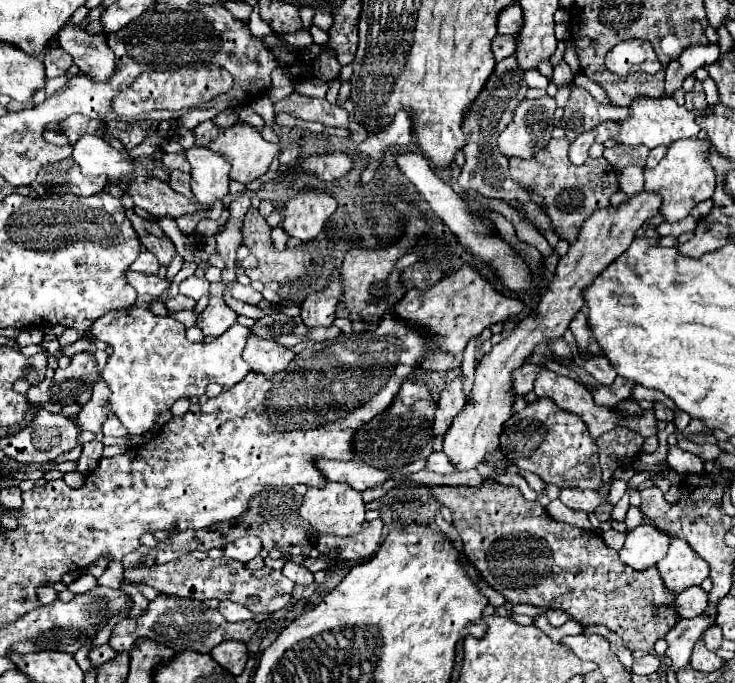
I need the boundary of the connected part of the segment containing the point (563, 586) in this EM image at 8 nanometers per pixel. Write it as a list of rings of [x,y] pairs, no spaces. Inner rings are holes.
[[[485,481],[481,489],[477,487],[435,487],[435,497],[443,505],[451,505],[453,513],[459,513],[459,527],[455,527],[463,539],[463,553],[467,561],[479,571],[479,575],[509,603],[525,603],[541,609],[565,611],[583,627],[605,625],[617,633],[631,651],[649,653],[653,647],[653,629],[671,627],[675,613],[665,607],[675,595],[665,589],[657,567],[635,571],[627,567],[615,549],[607,547],[599,535],[593,531],[581,531],[579,527],[559,523],[551,519],[537,501],[527,501],[523,493],[513,485],[503,485],[497,481]],[[651,603],[659,607],[659,619],[653,621]]]

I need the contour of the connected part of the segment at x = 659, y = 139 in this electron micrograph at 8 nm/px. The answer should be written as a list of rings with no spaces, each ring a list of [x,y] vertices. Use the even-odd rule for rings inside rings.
[[[641,97],[637,101],[633,101],[629,105],[631,109],[631,117],[627,121],[619,121],[621,123],[621,133],[617,137],[617,141],[625,143],[625,145],[647,145],[649,149],[659,147],[659,145],[671,145],[677,139],[685,139],[685,137],[695,137],[699,133],[699,125],[697,125],[697,117],[709,115],[711,111],[689,111],[683,105],[677,105],[675,99],[671,97],[661,97],[661,99],[651,99],[651,97]]]

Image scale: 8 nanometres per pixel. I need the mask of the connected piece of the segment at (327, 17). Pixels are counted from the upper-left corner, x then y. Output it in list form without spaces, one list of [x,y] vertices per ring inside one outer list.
[[[317,11],[315,17],[313,17],[313,25],[317,25],[317,27],[323,29],[323,31],[329,31],[331,23],[333,23],[333,17],[331,17],[331,13],[327,13],[327,11]]]

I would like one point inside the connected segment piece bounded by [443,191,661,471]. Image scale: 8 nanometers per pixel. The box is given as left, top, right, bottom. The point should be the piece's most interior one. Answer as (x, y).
(608, 232)

